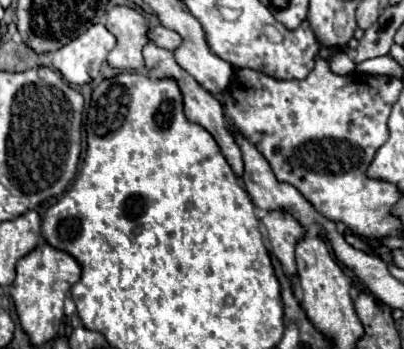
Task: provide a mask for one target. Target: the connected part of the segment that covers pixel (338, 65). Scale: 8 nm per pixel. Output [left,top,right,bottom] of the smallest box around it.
[329,53,355,75]

